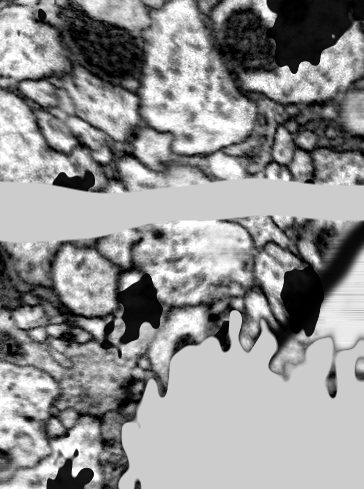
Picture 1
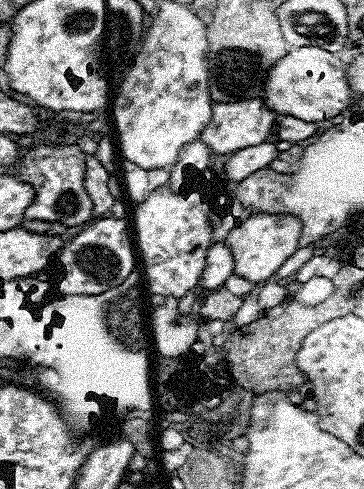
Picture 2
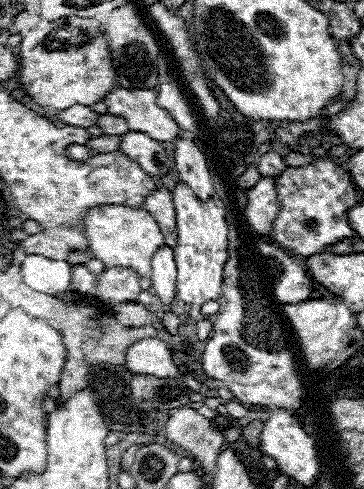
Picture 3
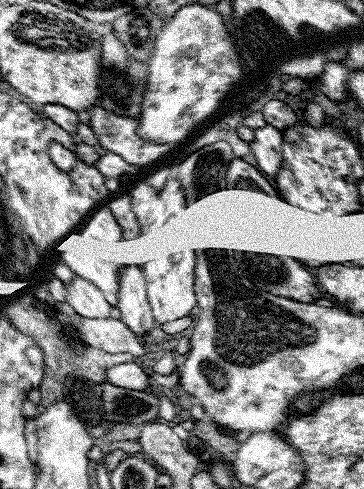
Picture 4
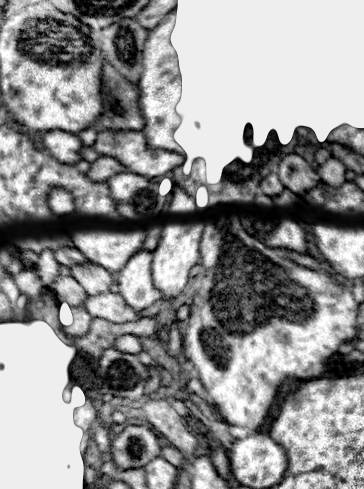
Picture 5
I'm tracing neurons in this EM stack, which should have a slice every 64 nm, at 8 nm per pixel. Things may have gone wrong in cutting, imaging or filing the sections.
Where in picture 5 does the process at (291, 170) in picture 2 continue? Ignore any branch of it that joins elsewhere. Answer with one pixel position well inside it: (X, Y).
(106, 168)

